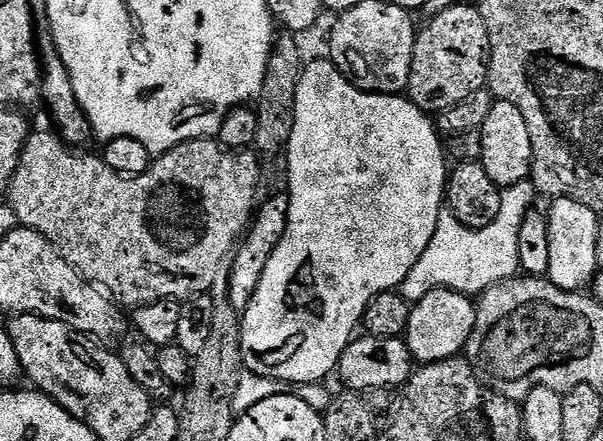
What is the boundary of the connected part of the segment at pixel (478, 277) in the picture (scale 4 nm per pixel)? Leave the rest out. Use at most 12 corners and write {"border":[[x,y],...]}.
{"border":[[531,191],[470,230],[443,208],[400,287],[413,304],[441,289],[478,296],[520,270]]}

